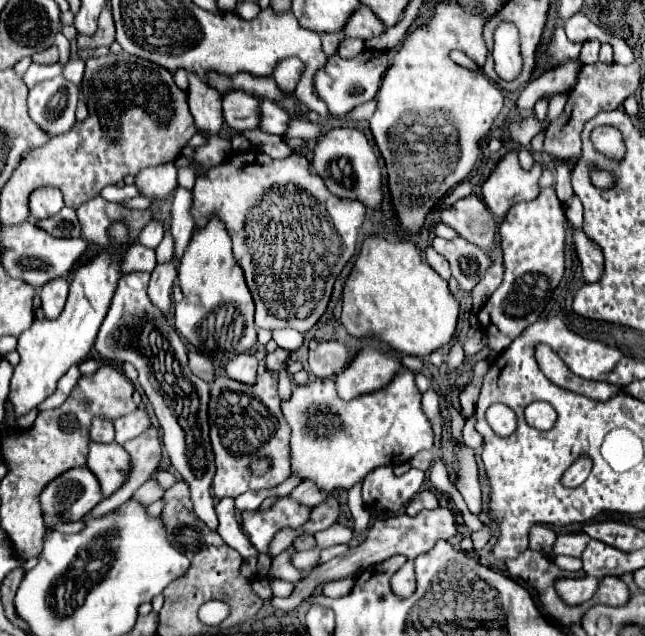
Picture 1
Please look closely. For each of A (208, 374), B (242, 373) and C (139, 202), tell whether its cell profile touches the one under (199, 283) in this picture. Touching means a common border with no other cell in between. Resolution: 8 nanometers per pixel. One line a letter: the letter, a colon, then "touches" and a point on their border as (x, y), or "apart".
A: touches (202, 353)
B: touches (238, 355)
C: apart

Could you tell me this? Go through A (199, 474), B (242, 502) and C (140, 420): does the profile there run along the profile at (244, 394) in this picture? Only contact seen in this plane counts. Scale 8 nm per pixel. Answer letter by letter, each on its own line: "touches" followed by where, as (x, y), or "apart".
A: touches (210, 442)
B: touches (257, 490)
C: apart

